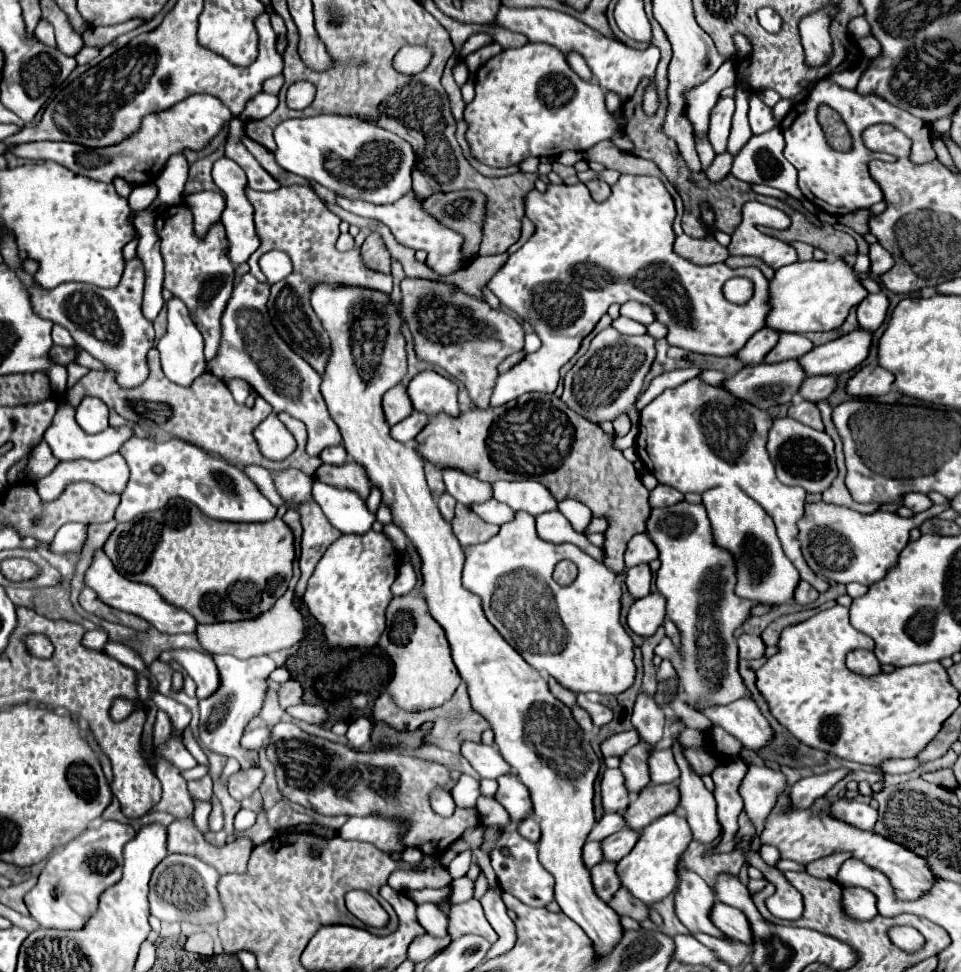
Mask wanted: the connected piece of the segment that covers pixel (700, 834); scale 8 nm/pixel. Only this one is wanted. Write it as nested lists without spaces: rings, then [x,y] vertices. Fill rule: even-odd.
[[[673,744],[673,752],[677,756],[677,764],[681,768],[681,810],[685,812],[685,818],[691,826],[693,838],[701,844],[713,844],[717,836],[721,834],[721,824],[717,820],[715,812],[715,798],[705,788],[703,780],[699,776],[693,776],[693,770],[689,764],[685,764],[685,758],[681,756],[681,746]]]

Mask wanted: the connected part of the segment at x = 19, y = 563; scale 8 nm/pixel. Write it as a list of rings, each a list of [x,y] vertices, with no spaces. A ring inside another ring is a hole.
[[[7,558],[1,562],[1,574],[11,582],[23,582],[37,578],[39,568],[27,558]]]

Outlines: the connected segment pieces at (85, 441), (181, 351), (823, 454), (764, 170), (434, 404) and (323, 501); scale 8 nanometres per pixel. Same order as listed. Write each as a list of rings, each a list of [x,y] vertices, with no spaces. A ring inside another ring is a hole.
[[[63,394],[55,396],[57,398],[57,412],[53,416],[51,426],[45,430],[43,440],[51,446],[53,454],[59,460],[77,460],[77,458],[87,458],[87,460],[101,460],[113,452],[117,452],[131,436],[133,436],[133,426],[123,424],[123,426],[109,426],[105,432],[101,434],[85,434],[83,428],[77,424],[75,420],[75,408],[67,402],[67,398]]]
[[[169,298],[167,302],[167,320],[169,320],[169,326],[167,326],[167,334],[157,342],[157,350],[161,354],[161,368],[165,372],[165,376],[175,382],[175,384],[191,384],[197,376],[201,376],[201,372],[205,372],[205,356],[203,356],[203,338],[201,334],[197,332],[193,320],[189,318],[189,310],[187,306],[177,298]]]
[[[789,416],[773,418],[773,424],[767,436],[767,452],[775,466],[775,474],[779,482],[787,486],[801,486],[807,492],[823,492],[831,486],[831,482],[837,476],[833,440],[825,432],[799,424]]]
[[[775,128],[773,132],[765,132],[765,134],[759,134],[759,136],[751,136],[749,142],[737,154],[733,168],[731,168],[731,174],[737,176],[743,182],[749,182],[749,184],[765,184],[765,186],[779,188],[779,190],[787,192],[789,196],[801,200],[803,194],[797,186],[797,170],[795,170],[793,164],[789,164],[785,160],[783,148],[785,148],[785,140],[783,140],[781,128]]]
[[[423,370],[413,376],[407,392],[415,410],[427,412],[429,416],[435,416],[437,412],[445,412],[449,416],[459,414],[457,384],[433,370]]]
[[[319,480],[313,482],[313,498],[343,534],[365,534],[377,520],[367,502],[353,490],[333,488]]]

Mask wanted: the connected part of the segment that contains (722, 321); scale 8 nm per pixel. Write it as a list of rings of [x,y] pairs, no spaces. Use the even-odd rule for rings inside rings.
[[[622,174],[617,184],[611,187],[611,196],[605,202],[595,202],[587,186],[581,182],[575,186],[551,184],[545,194],[531,190],[525,200],[525,216],[535,224],[535,234],[509,256],[505,270],[499,270],[491,278],[489,290],[499,298],[501,306],[509,308],[533,326],[543,346],[537,352],[527,354],[525,360],[509,372],[499,374],[491,396],[491,406],[507,404],[525,392],[555,392],[561,366],[567,364],[579,350],[581,340],[595,328],[611,304],[625,304],[629,300],[649,304],[655,310],[657,320],[669,328],[669,344],[677,344],[677,348],[685,348],[689,352],[713,356],[737,354],[753,332],[765,326],[767,314],[771,312],[769,282],[759,268],[731,270],[727,264],[697,266],[675,254],[673,245],[676,235],[672,228],[675,204],[665,184],[655,176]],[[733,276],[747,276],[755,282],[755,296],[743,306],[727,302],[721,292],[723,284]]]

